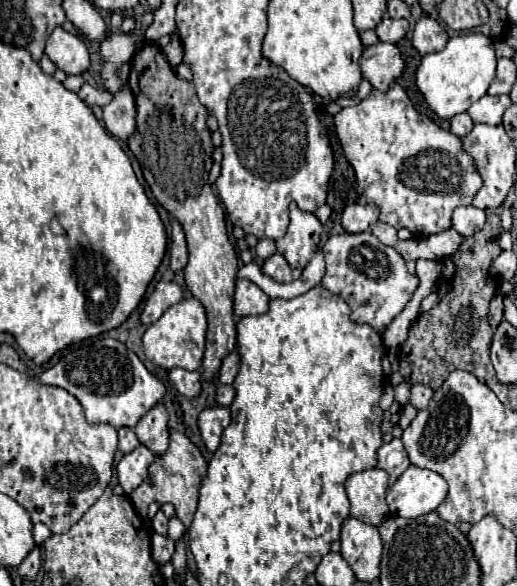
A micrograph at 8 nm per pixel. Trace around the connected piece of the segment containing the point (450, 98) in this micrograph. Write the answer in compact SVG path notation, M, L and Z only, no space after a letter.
M460 34L450 38L446 48L434 54L426 54L416 70L416 86L430 110L440 118L452 118L466 112L472 102L482 98L494 80L496 54L494 42L484 34Z

